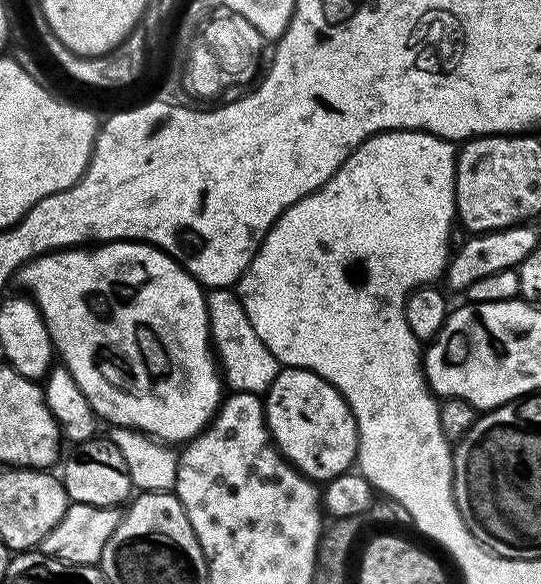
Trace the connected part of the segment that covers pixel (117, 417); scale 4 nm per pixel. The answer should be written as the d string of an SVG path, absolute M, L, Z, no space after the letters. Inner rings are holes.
M116 240L100 242L94 246L60 248L57 252L46 252L44 256L39 256L24 264L17 273L17 280L23 283L22 291L39 307L62 367L67 368L69 374L73 374L73 382L81 386L81 394L85 394L89 406L95 411L100 421L108 420L108 425L116 428L132 428L135 432L143 432L152 440L160 441L168 446L186 445L210 424L224 399L225 384L221 379L221 369L211 342L207 297L203 285L198 280L194 280L167 252L162 252L151 244L134 240Z

